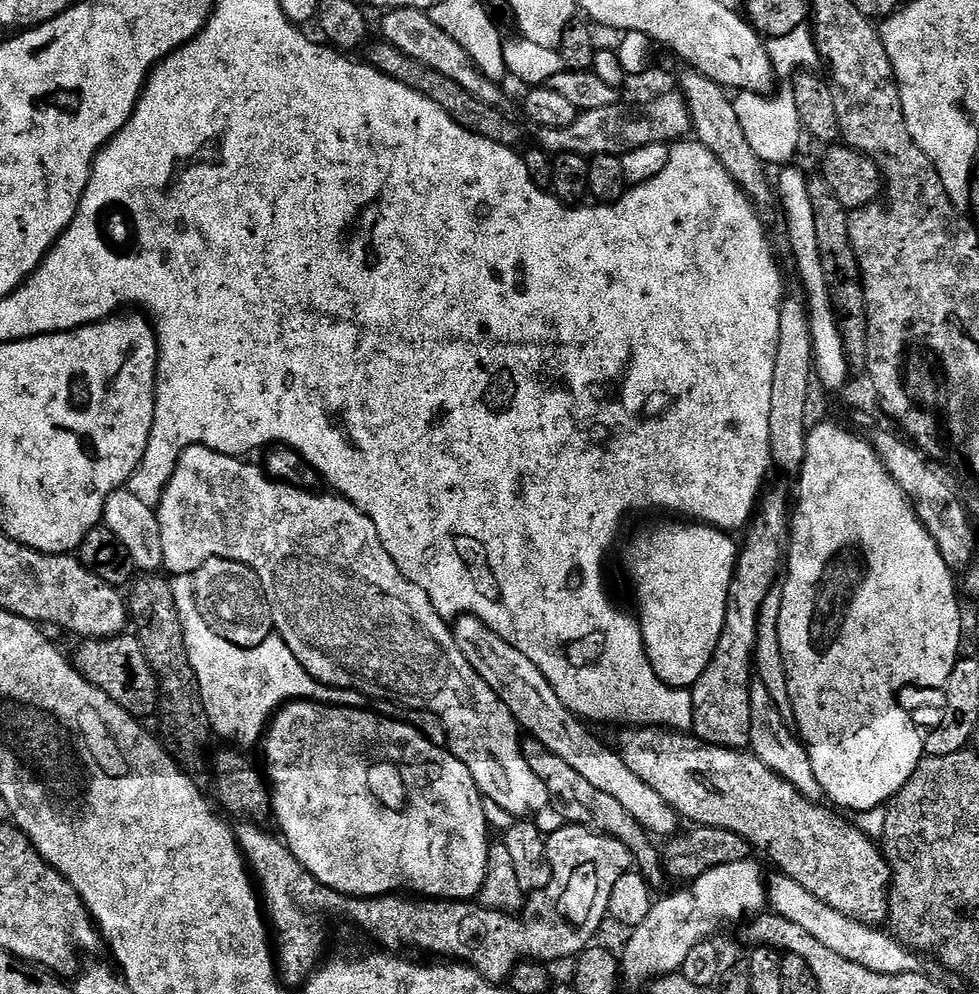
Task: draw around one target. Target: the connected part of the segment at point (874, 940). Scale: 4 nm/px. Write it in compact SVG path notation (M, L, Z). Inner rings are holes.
M781 874L773 875L769 875L766 880L767 907L776 915L786 918L786 922L795 922L798 926L803 926L829 950L835 950L842 958L850 958L850 962L858 962L858 966L866 966L866 970L874 970L878 974L910 974L921 971L921 953L913 952L911 948L899 944L891 931L858 922L834 910L834 906L826 906L826 902L814 898L810 890L806 890L792 878Z

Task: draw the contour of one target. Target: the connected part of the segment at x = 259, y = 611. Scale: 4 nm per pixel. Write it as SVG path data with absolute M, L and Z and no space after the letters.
M210 558L201 563L199 570L192 576L192 581L200 613L222 638L234 642L234 646L253 648L273 635L272 605L253 568L233 560Z

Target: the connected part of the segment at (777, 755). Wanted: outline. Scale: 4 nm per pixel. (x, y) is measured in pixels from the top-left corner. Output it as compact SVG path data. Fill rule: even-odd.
M759 682L753 683L750 690L750 742L748 748L774 774L780 775L786 782L794 786L794 790L800 791L808 800L819 801L824 796L822 786L818 782L817 776L814 775L814 766L810 766L808 752L799 735L783 722L778 708L774 704L774 699L766 690L766 686Z

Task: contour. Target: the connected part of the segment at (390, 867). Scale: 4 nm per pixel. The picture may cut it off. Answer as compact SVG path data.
M293 700L285 703L272 717L266 728L262 749L264 748L264 756L268 759L266 779L272 794L274 820L280 823L279 831L282 833L284 843L292 851L294 858L298 858L298 862L306 866L310 874L314 874L319 884L349 898L415 894L420 898L434 900L475 901L486 878L490 837L488 837L488 816L484 813L486 801L480 795L480 788L474 782L470 770L457 756L452 755L447 747L430 742L417 728L405 724L403 719L387 720L384 716L375 716L368 711L341 708L315 700Z

